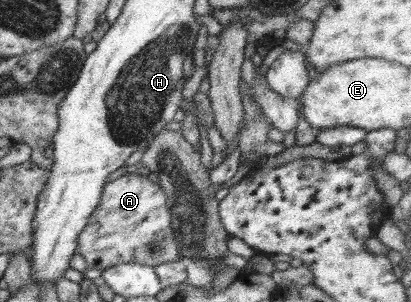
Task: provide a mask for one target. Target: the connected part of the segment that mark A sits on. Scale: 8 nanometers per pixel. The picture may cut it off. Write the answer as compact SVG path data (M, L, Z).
M126 174L112 183L106 183L99 207L90 216L91 219L80 235L76 249L84 257L86 269L96 268L102 271L120 263L139 263L156 267L160 263L182 259L180 247L174 240L166 195L160 185L154 184L146 176Z

